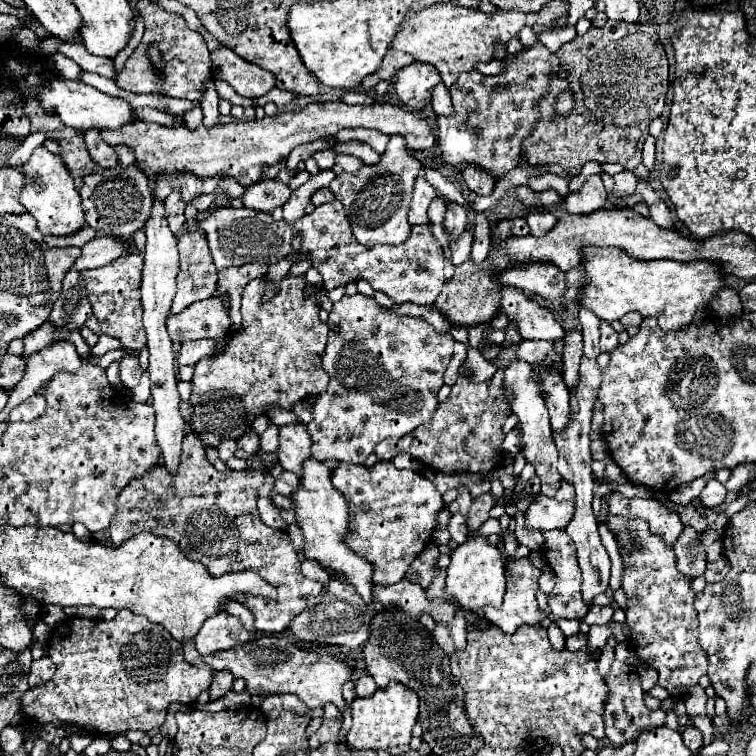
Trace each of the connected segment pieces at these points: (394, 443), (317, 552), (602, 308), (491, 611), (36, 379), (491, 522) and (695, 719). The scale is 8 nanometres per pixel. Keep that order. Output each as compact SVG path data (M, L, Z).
M461 368L461 374L457 378L457 382L451 388L451 394L445 402L439 404L439 408L435 410L435 414L421 424L419 428L415 428L411 434L403 436L403 438L385 438L375 446L375 454L379 460L393 460L397 454L407 452L413 458L421 460L423 464L445 472L445 474L453 474L453 472L475 472L475 474L487 474L489 470L497 468L501 464L501 456L503 456L503 424L507 420L507 416L511 414L511 406L507 402L507 394L503 390L503 394L499 398L491 398L489 396L489 382L479 382L475 384L469 376L469 372L465 368Z
M309 458L303 464L299 486L291 494L291 502L295 506L295 524L303 532L303 542L305 542L303 554L305 558L317 560L325 568L339 570L345 576L349 576L349 582L357 588L361 598L365 602L371 602L373 566L367 560L361 560L361 556L357 556L355 552L349 552L349 546L345 544L345 528L349 526L349 512L347 512L345 498L341 496L341 492L337 492L337 488L331 482L331 474L333 470L323 466L323 462Z
M585 248L583 252L581 268L585 272L585 282L579 294L579 304L587 310L591 310L597 318L605 322L619 320L623 314L635 310L643 316L655 316L659 320L661 330L679 330L691 324L697 308L707 306L709 300L717 290L723 288L723 274L717 268L717 264L709 262L675 262L675 260L633 260L631 256L625 256L619 248Z
M525 556L517 562L509 560L505 566L505 574L507 574L507 590L503 604L499 608L485 606L483 614L503 632L513 634L519 626L539 624L545 616L535 600L535 594L539 590L537 584L539 568L535 568L531 560Z
M57 342L57 344L45 346L43 350L39 350L35 354L25 356L25 362L27 362L25 376L21 378L21 384L17 384L17 388L11 392L7 410L15 408L29 396L37 394L41 390L41 386L45 382L49 382L55 372L59 372L59 370L75 372L83 360L77 356L77 350L73 348L73 344Z
M489 518L483 525L474 532L470 532L470 536L489 536L491 534L503 535L500 525L498 525L498 519Z
M691 716L691 722L695 728L699 728L703 732L703 738L705 738L705 744L709 744L713 740L713 724L707 716Z

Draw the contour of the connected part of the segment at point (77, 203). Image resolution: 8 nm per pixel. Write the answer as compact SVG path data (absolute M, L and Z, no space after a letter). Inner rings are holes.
M45 146L35 148L27 164L23 166L23 182L21 204L31 216L35 216L37 230L43 235L69 236L85 226L81 196L75 186L75 178L71 176L69 168L65 168L61 156L51 154Z

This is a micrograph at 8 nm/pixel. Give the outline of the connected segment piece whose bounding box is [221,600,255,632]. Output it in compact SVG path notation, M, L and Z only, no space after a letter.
M229 600L229 602L225 602L225 604L221 606L221 610L225 610L225 612L229 612L229 614L237 616L249 632L255 628L255 626L253 626L253 614L251 614L251 612L249 612L249 608L245 608L243 604Z

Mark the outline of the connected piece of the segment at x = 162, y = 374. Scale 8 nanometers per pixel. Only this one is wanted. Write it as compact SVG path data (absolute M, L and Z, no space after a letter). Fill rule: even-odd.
M155 198L151 214L145 222L147 232L147 246L145 246L145 268L143 268L143 282L141 282L141 304L143 304L143 328L147 332L147 350L149 350L149 378L151 378L151 398L153 408L157 412L157 444L163 452L163 466L169 472L175 472L179 466L181 456L181 442L185 436L187 422L179 414L179 394L177 394L177 362L173 352L173 342L167 332L167 318L171 316L171 300L175 296L175 276L179 268L177 256L177 240L167 226L165 220L165 202Z

